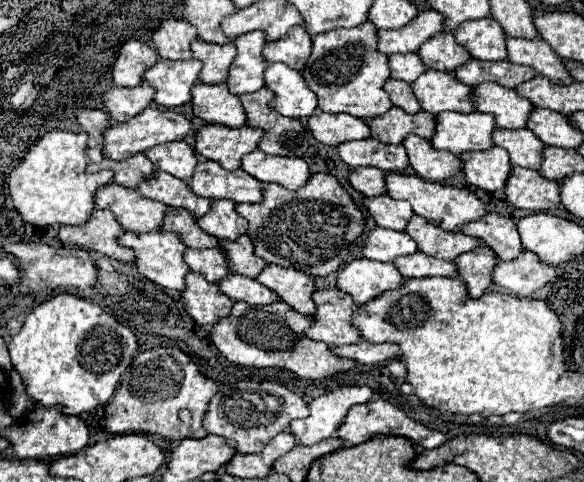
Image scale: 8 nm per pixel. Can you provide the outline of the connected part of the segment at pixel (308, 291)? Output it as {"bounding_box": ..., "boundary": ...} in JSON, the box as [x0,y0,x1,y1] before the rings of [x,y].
{"bounding_box":[255,264,315,316],"boundary":[[[267,264],[255,280],[267,286],[269,290],[277,292],[277,296],[295,312],[301,312],[307,316],[315,312],[315,304],[311,300],[315,286],[313,286],[311,276],[307,276],[305,272],[299,272],[295,268],[281,268],[281,266]]]}

